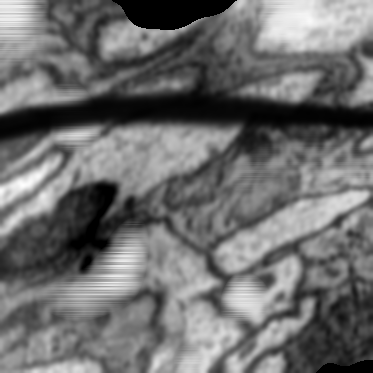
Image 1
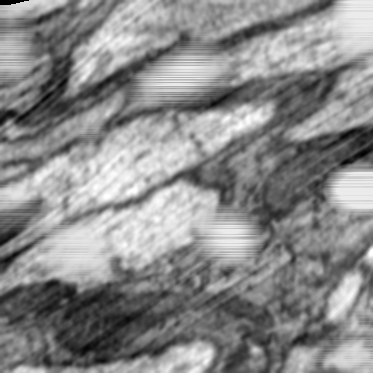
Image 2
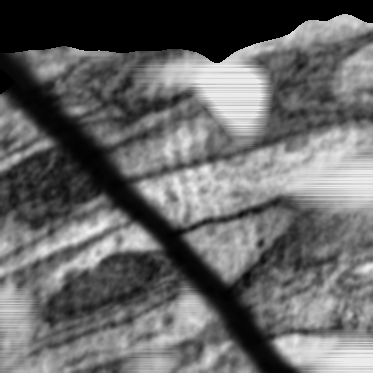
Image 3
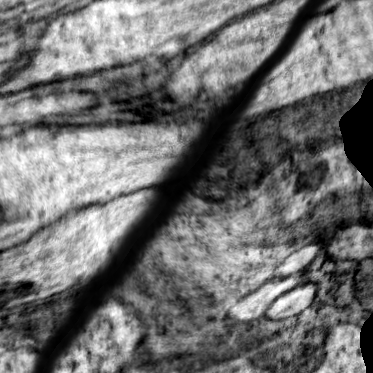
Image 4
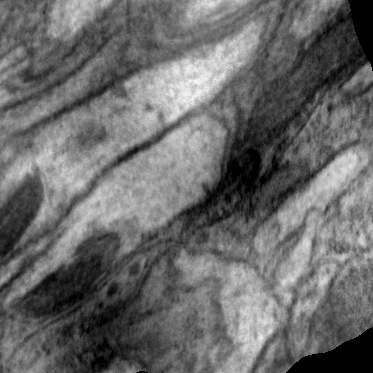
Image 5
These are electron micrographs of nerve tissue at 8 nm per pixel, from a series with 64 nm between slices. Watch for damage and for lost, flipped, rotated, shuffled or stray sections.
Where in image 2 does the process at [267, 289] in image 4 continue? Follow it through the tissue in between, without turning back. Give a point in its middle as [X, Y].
[306, 357]

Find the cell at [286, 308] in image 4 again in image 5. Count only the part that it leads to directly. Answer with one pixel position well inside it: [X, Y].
[311, 292]

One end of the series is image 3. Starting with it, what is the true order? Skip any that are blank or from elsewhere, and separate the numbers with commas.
3, 1, 5, 2, 4

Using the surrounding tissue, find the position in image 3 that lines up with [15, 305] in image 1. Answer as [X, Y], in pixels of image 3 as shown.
[42, 348]

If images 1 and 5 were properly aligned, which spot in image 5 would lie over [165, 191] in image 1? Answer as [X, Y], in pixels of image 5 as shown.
[187, 220]

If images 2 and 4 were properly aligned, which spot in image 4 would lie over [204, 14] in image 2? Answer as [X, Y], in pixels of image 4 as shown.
[193, 6]

